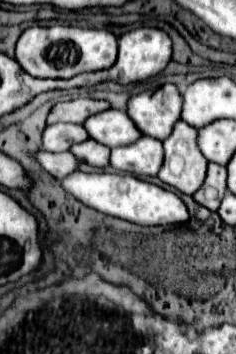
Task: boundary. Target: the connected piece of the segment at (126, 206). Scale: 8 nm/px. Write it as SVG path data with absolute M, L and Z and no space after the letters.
M71 174L67 180L61 180L63 188L73 194L83 204L109 214L121 220L129 220L139 226L167 226L167 224L183 224L189 220L187 206L183 200L169 190L163 190L157 184L139 180L131 174Z

